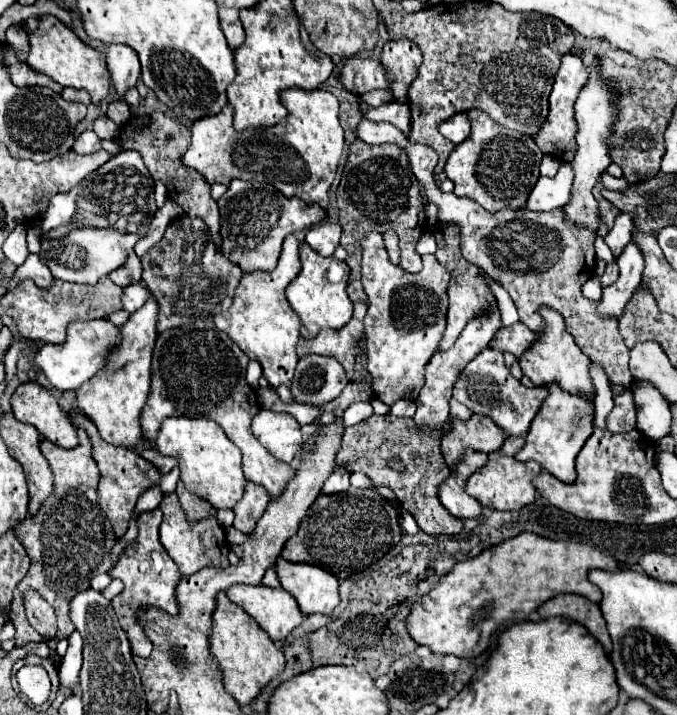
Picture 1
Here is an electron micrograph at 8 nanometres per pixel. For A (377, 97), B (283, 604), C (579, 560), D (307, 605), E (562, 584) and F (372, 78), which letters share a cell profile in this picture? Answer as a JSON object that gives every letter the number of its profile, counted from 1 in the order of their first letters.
{"A":1,"B":2,"C":3,"D":4,"E":3,"F":5}

